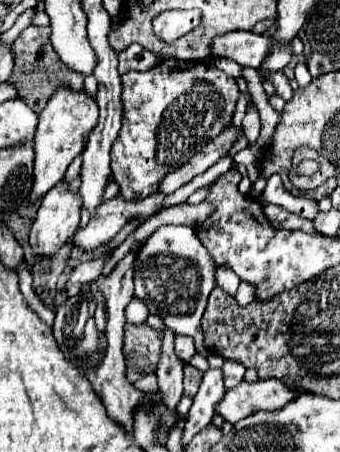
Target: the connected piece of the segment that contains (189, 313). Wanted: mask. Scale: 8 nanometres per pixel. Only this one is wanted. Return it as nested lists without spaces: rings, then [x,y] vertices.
[[[164,225],[154,231],[150,239],[140,247],[138,259],[134,263],[134,283],[138,299],[142,299],[148,311],[152,315],[158,315],[174,333],[192,337],[196,353],[202,357],[210,355],[204,345],[200,319],[206,309],[208,295],[216,287],[214,273],[214,259],[198,239],[196,231],[186,225]]]

